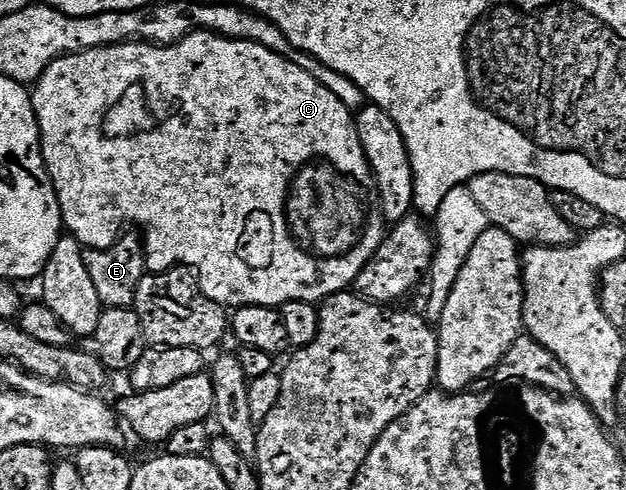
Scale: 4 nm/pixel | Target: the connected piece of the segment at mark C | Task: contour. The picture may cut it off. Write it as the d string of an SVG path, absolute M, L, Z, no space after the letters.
M204 30L193 31L187 37L180 39L178 43L162 45L146 41L130 41L128 43L116 43L110 47L96 47L86 51L76 51L73 55L60 55L58 59L51 61L51 65L47 65L47 69L41 74L40 79L32 88L31 94L33 96L33 108L37 114L37 124L41 130L43 157L57 190L64 230L72 238L79 240L82 248L107 249L117 243L123 232L128 228L125 227L128 223L134 223L135 226L142 227L142 229L137 229L143 232L145 265L150 272L164 272L180 266L193 267L197 271L202 293L211 301L220 303L226 309L236 309L247 305L267 305L268 307L280 308L281 304L287 301L307 301L308 303L320 304L328 299L330 295L337 295L340 291L350 290L356 284L359 273L363 273L363 269L371 261L371 257L379 249L381 242L385 240L387 224L385 218L381 216L377 197L377 182L373 176L371 165L363 153L363 145L359 141L354 112L349 111L347 105L343 105L343 101L339 101L339 97L335 97L335 93L331 93L331 89L327 89L322 83L315 81L315 77L311 77L311 73L307 73L307 69L299 69L299 65L292 63L286 55L275 53L255 41L232 39L227 35L218 34L216 31Z

